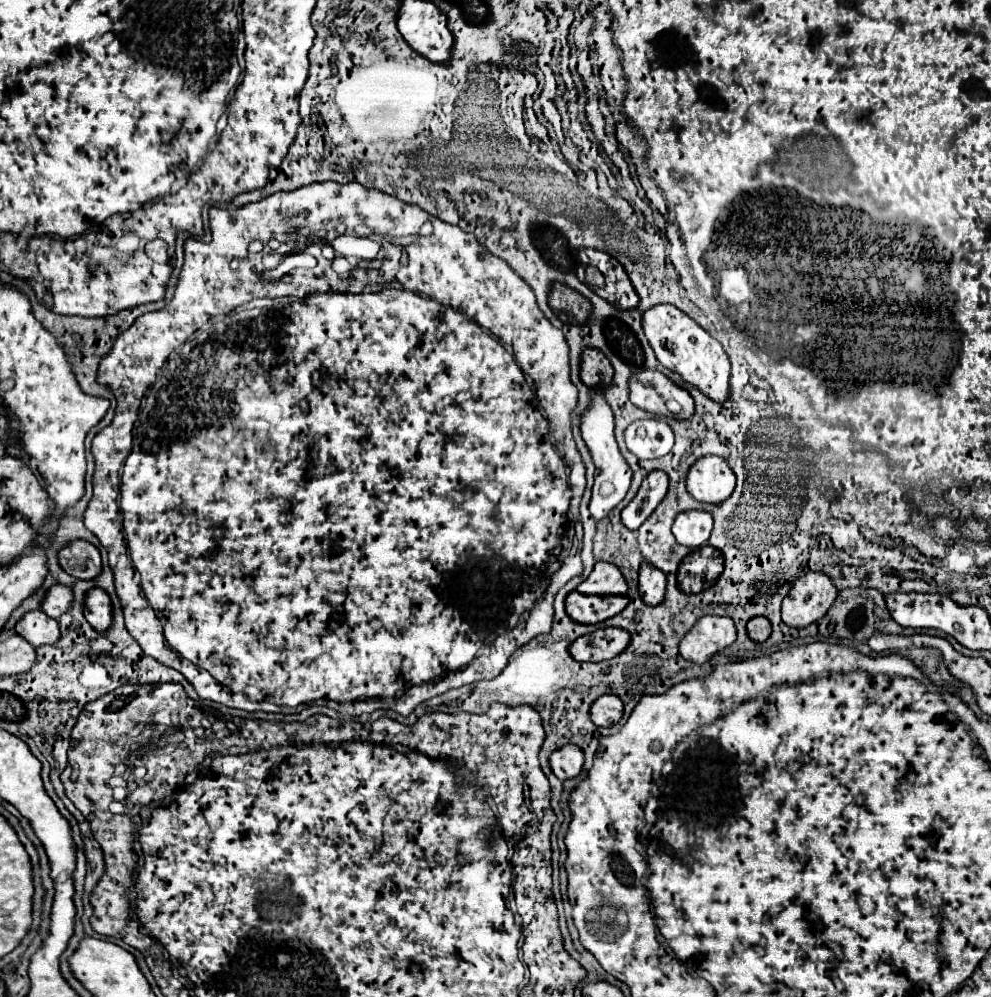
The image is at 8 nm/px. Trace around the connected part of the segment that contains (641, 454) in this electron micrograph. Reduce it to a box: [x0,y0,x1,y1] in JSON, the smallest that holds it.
[625,419,673,459]

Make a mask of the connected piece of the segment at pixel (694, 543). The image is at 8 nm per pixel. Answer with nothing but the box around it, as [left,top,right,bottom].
[673,511,713,549]

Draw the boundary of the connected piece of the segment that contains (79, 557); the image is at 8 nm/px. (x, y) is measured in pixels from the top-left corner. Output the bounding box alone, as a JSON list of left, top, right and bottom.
[59,541,101,581]

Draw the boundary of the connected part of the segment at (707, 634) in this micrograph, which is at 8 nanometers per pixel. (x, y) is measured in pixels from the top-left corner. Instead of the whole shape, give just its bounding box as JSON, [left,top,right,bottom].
[679,615,735,665]

